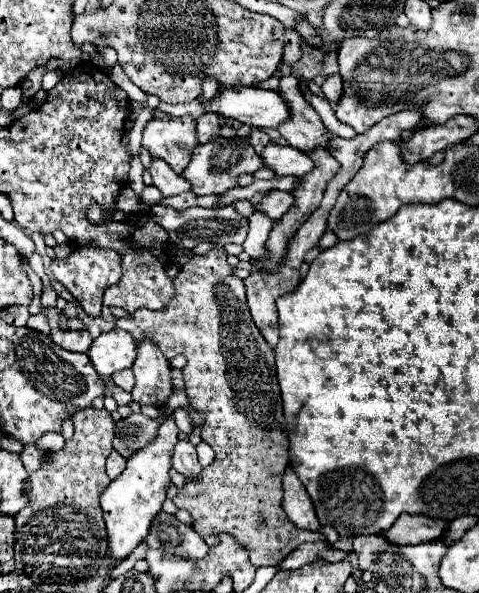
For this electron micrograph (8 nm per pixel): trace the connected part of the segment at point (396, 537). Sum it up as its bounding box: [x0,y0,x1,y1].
[379,515,447,545]

